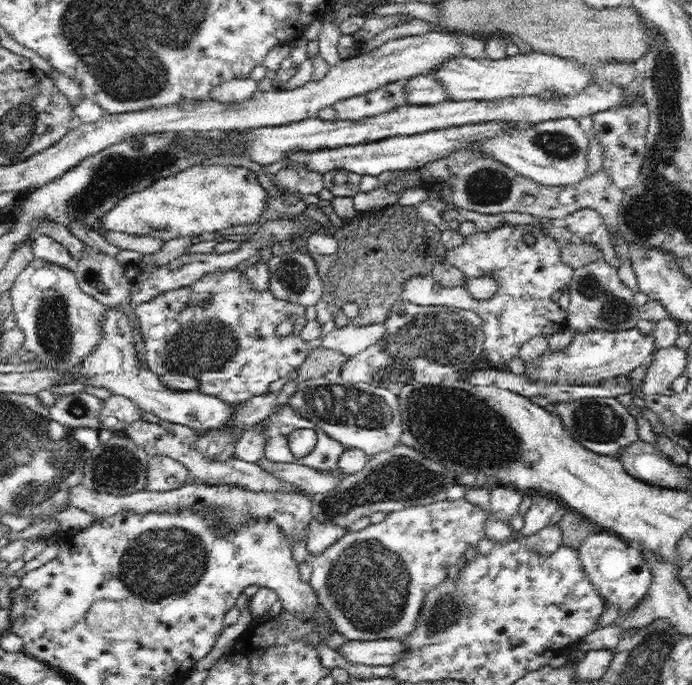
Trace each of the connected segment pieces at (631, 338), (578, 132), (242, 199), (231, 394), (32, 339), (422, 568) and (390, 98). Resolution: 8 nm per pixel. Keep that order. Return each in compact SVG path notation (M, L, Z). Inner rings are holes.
M634 327L618 332L586 332L575 334L574 342L560 354L548 352L540 364L525 364L526 372L531 380L538 383L573 383L576 381L596 381L616 375L630 373L650 360L656 350L656 336L644 334L640 328Z
M574 118L546 120L534 125L521 125L498 132L491 137L470 139L460 151L485 156L504 164L521 177L532 179L543 185L567 185L578 182L586 175L589 137Z
M196 166L120 197L102 214L97 228L102 232L153 234L165 241L180 235L200 236L234 225L260 222L268 196L250 170L233 166Z
M218 268L206 272L190 284L168 289L134 306L146 352L141 355L148 373L158 376L175 374L198 380L194 389L204 396L213 396L231 405L268 392L268 385L294 372L306 360L310 344L302 338L306 326L305 314L296 314L298 324L290 336L279 337L276 328L286 317L294 314L292 304L282 300L269 287L256 287L247 272L240 268Z
M35 257L11 287L14 312L25 334L24 345L44 364L61 370L78 364L99 342L99 322L106 305L86 294L71 268Z
M438 500L430 504L410 506L388 514L379 524L348 532L320 554L314 554L309 583L323 600L338 632L350 640L400 639L411 631L424 595L447 575L448 567L456 562L469 546L476 546L485 536L484 512L474 504L461 500Z
M398 80L366 96L356 96L344 102L340 101L334 104L334 108L340 114L341 120L360 120L366 116L377 116L393 106L405 104L401 97L401 88L404 83L405 80Z

